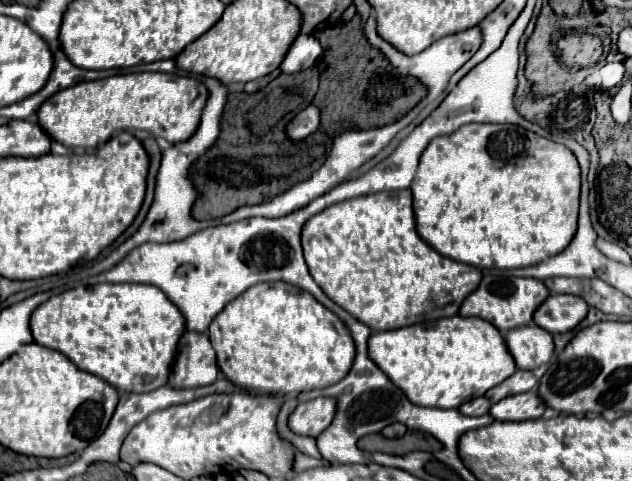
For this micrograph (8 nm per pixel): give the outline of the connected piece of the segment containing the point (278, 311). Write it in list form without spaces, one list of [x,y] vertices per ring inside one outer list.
[[[287,283],[253,285],[223,309],[209,325],[219,371],[237,387],[269,395],[323,389],[347,375],[355,345],[339,319],[303,289]]]

